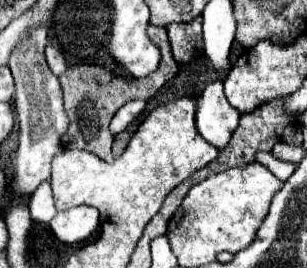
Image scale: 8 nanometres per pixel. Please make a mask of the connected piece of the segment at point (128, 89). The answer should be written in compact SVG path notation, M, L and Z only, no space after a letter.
M149 26L147 28L149 40L161 50L161 62L155 72L151 72L145 78L123 78L115 76L113 72L107 72L101 66L71 66L63 76L59 76L59 82L63 86L63 100L65 100L65 110L69 114L69 130L61 138L65 148L77 148L77 150L87 150L99 156L105 162L113 162L111 154L111 144L113 144L113 134L109 132L109 122L113 114L129 100L149 100L151 96L157 94L157 90L171 80L179 72L179 64L173 60L171 46L167 40L167 30Z

